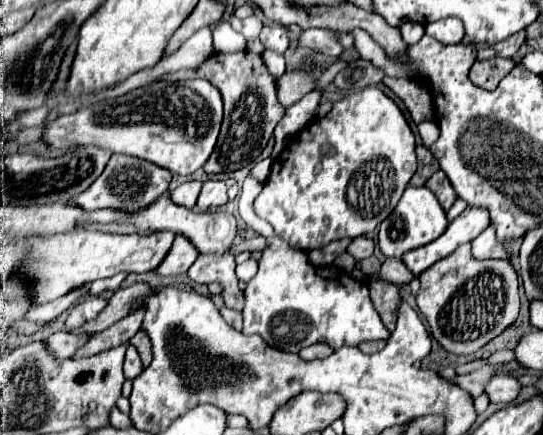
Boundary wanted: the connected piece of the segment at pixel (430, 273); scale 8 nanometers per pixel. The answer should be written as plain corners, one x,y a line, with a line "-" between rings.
471,244
461,245
457,250
435,262
431,268
423,270
419,274
421,290
417,294
417,306
425,320
429,322
431,334
435,340
449,352
453,354
473,354
477,352
483,344
493,340
497,334
501,334
507,326
511,326
517,318
519,312
519,282
517,282
517,272
509,260
477,260
471,254

